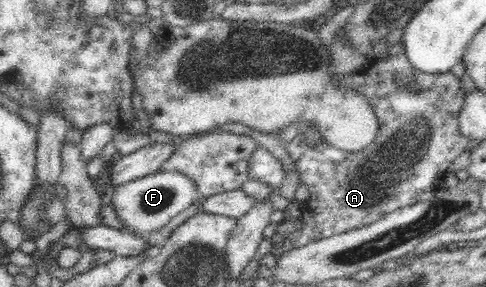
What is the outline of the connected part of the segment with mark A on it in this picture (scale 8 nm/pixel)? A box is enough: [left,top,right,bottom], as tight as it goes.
[271,43,469,258]

